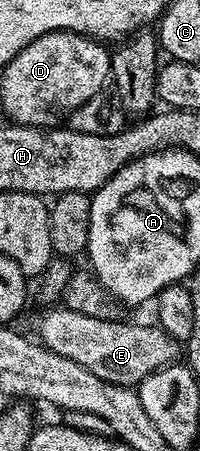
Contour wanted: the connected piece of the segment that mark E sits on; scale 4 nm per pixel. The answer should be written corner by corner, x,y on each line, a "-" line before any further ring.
58,307
39,320
38,339
43,347
61,354
61,358
73,358
77,366
85,366
85,370
97,374
97,378
105,382
138,386
149,374
180,359
180,341
154,323
123,324
119,320
89,318
89,314
77,314
77,310

